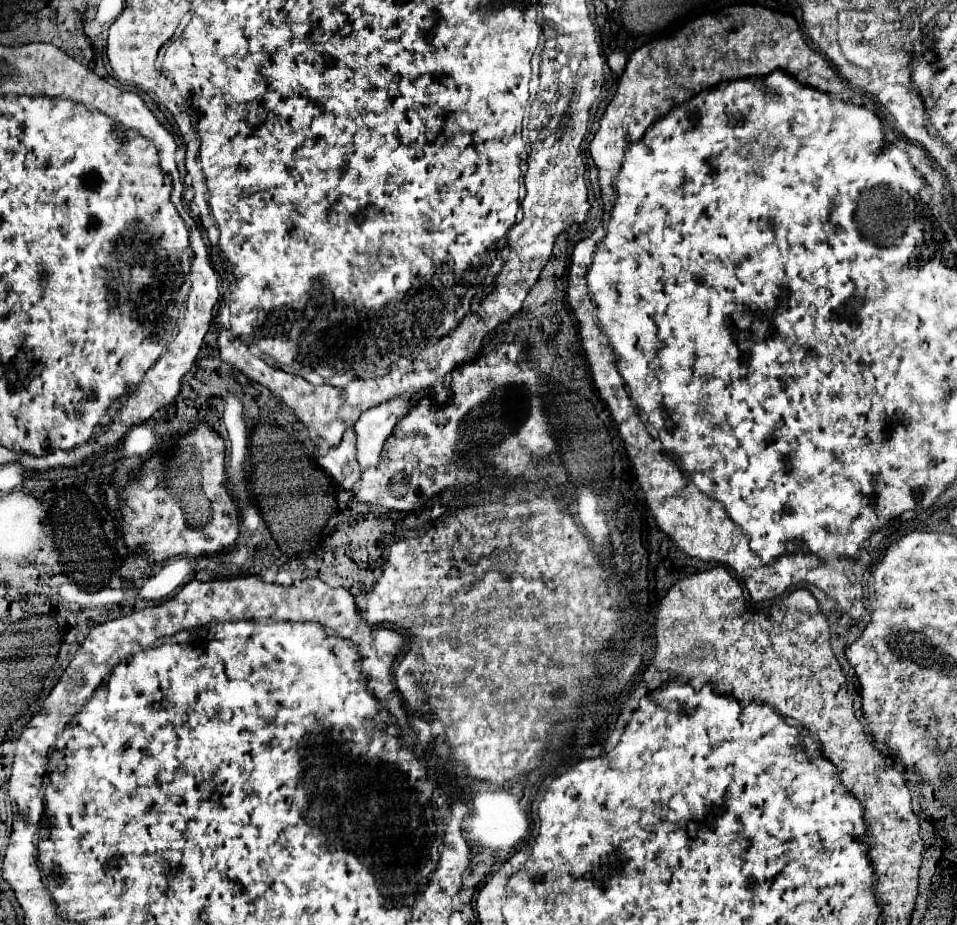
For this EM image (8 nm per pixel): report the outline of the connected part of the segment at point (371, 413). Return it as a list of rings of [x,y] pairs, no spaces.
[[[399,395],[377,407],[363,411],[359,421],[355,423],[357,461],[363,469],[379,463],[379,455],[385,439],[393,433],[393,427],[409,409],[411,409],[409,397]]]

